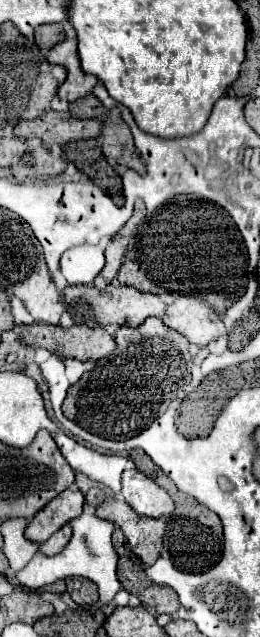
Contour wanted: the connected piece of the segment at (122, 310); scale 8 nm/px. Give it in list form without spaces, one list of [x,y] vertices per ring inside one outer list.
[[[108,284],[104,290],[96,290],[96,286],[66,286],[62,290],[64,294],[64,306],[66,312],[74,318],[76,324],[84,324],[90,328],[116,324],[116,326],[140,326],[148,316],[162,316],[164,308],[158,300],[158,296],[140,292],[126,284]]]

